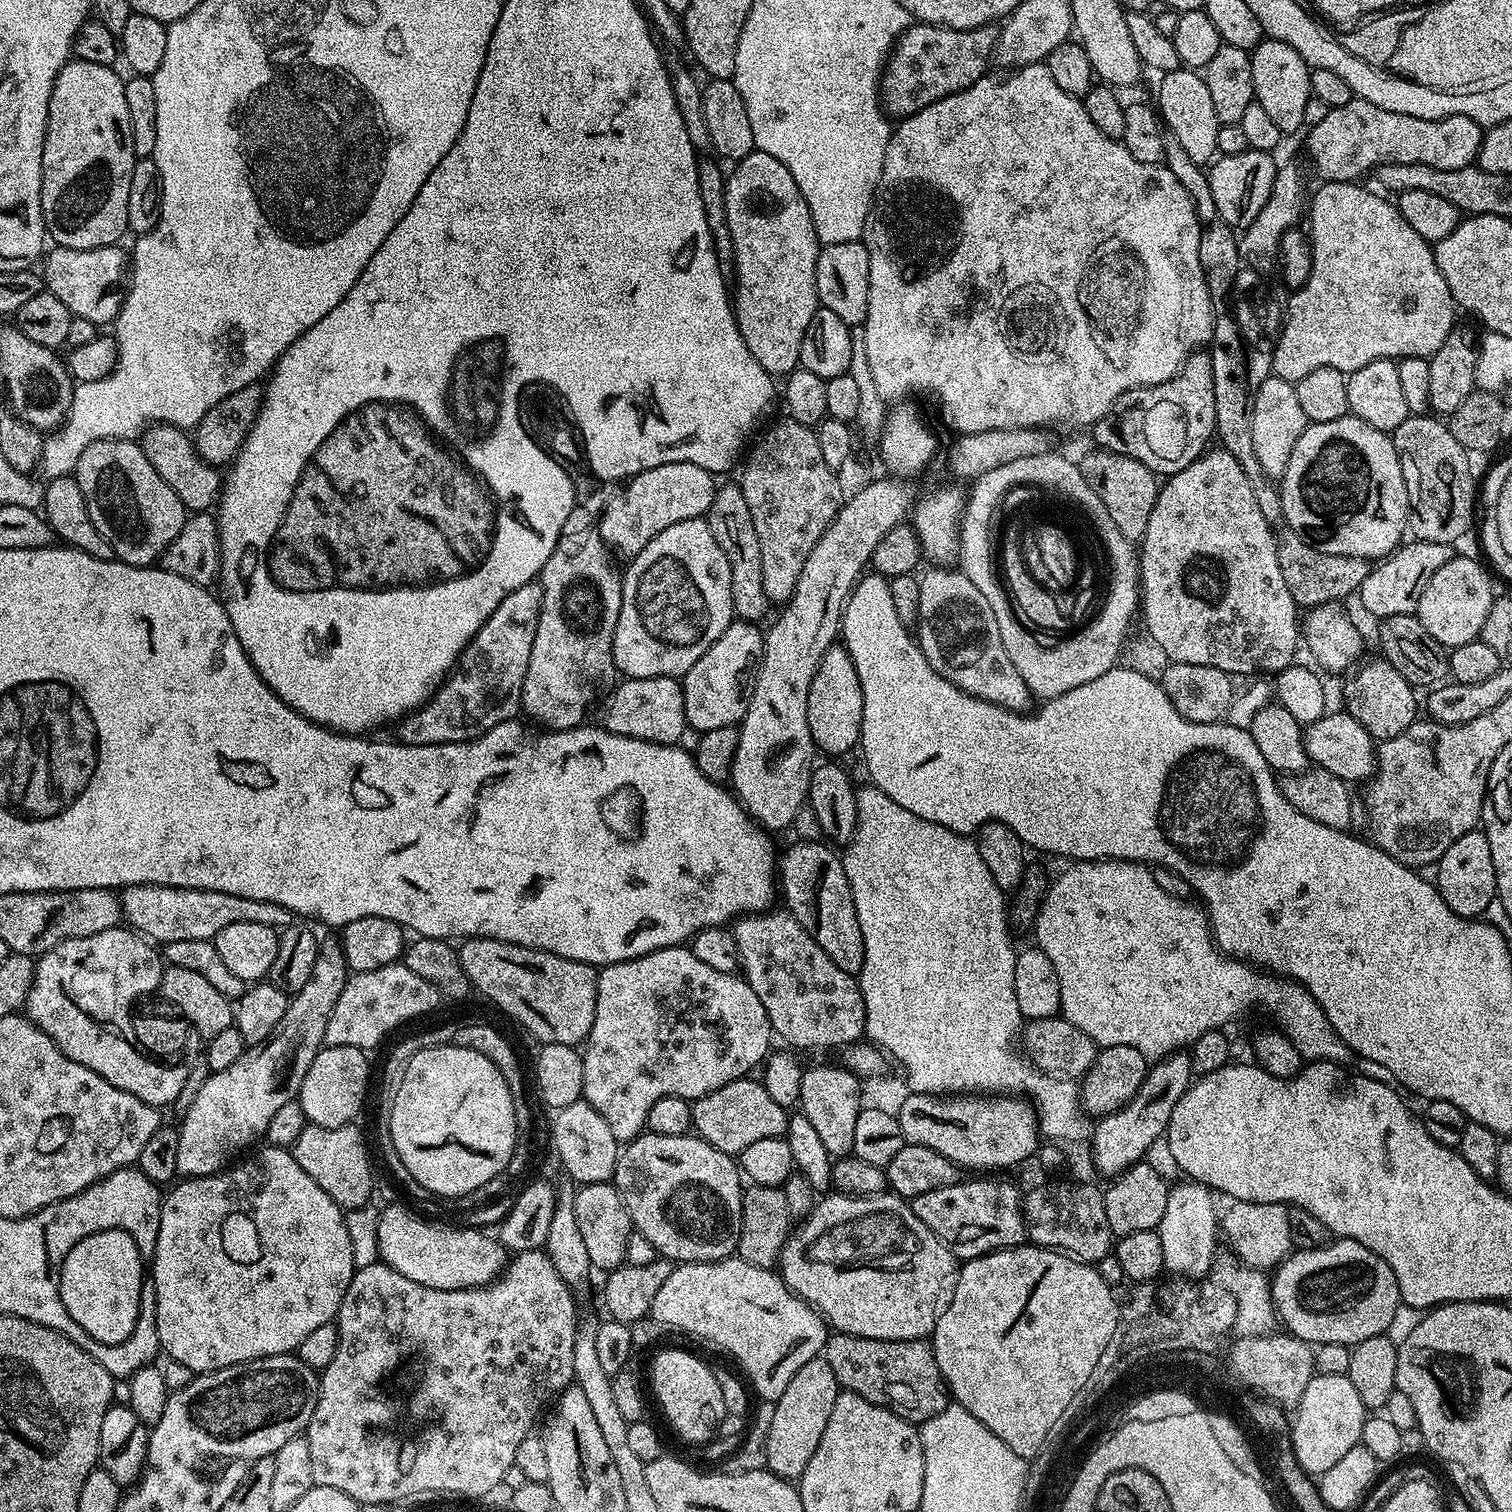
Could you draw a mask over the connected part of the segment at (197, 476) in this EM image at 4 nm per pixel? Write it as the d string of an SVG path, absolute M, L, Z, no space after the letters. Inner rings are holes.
M156 426L145 431L142 447L150 466L170 486L170 490L183 502L185 509L192 514L204 514L208 507L215 505L222 491L222 476L211 464L205 464L196 452L193 441L187 431L171 426ZM153 431L153 432L152 432Z

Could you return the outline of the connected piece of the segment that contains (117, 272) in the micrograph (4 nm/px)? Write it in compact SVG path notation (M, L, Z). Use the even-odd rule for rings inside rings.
M120 246L94 250L53 247L53 252L49 251L42 260L43 287L65 304L73 317L86 318L86 322L97 326L111 325L119 312L122 285L126 280L126 252L122 249Z

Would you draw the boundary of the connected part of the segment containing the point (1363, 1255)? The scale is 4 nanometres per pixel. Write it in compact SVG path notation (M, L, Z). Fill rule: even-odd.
M1343 1238L1333 1239L1324 1248L1301 1248L1291 1254L1275 1265L1270 1276L1272 1304L1279 1323L1285 1324L1291 1335L1313 1346L1330 1342L1355 1346L1366 1338L1385 1335L1394 1312L1402 1304L1394 1270L1385 1260L1366 1250L1366 1246Z

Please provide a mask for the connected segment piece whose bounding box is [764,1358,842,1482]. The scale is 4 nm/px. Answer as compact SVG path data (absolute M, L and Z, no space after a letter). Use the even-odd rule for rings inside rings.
M822 1358L806 1362L794 1378L790 1378L786 1390L782 1390L782 1398L772 1404L774 1418L770 1418L770 1430L766 1438L764 1462L767 1471L789 1482L795 1481L806 1470L806 1462L818 1450L818 1442L822 1442L822 1430L826 1430L826 1421L830 1419L830 1410L834 1410L834 1402L841 1394L840 1383L834 1378L834 1372Z

